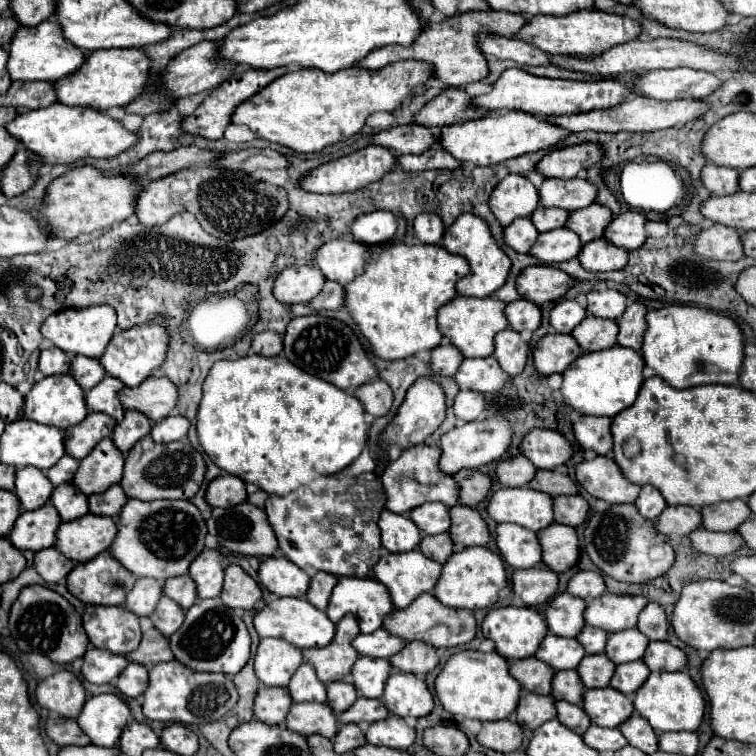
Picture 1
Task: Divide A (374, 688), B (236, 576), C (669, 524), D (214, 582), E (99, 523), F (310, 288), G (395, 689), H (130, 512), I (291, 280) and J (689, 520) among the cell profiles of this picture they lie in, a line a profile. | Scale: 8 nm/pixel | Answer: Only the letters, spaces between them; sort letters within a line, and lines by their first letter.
A
B
C J
D
E
F I
G
H

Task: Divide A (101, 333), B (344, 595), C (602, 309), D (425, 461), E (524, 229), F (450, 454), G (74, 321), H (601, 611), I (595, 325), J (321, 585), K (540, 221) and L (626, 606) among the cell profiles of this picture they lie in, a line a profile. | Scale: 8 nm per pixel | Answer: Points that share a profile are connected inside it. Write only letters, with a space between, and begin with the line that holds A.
A G
B
C
D
E
F
H L
I
J
K

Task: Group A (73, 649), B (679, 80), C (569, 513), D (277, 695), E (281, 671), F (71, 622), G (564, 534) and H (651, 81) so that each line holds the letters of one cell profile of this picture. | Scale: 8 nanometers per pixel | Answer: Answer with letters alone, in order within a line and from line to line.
A F
B H
C
D
E
G

